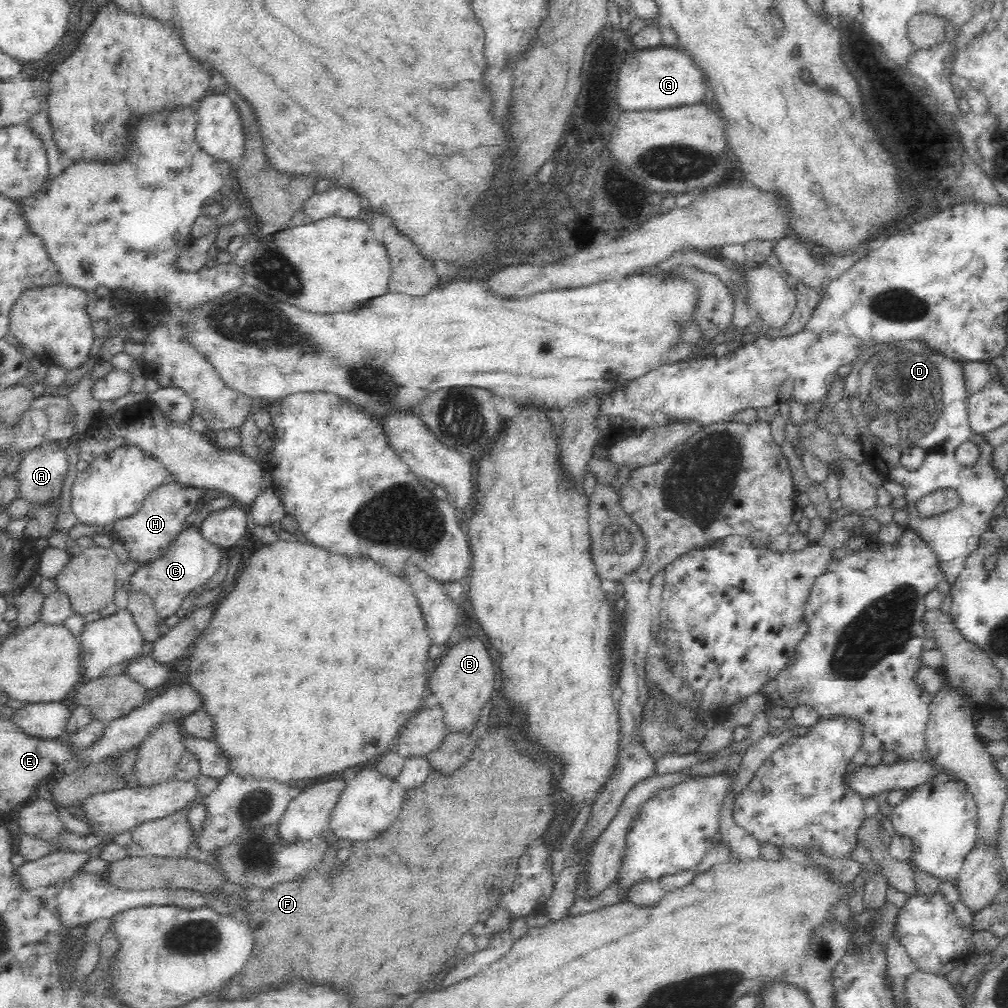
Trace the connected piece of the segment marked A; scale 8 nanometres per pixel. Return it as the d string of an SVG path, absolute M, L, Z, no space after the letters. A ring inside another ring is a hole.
M58 442L42 444L38 448L34 448L27 454L24 454L17 464L17 469L13 474L15 482L15 498L20 498L28 504L29 513L51 506L59 502L62 498L62 488L68 476L68 458L65 450L61 450Z

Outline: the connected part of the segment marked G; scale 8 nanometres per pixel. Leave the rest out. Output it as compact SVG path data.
M658 46L638 49L626 56L618 66L616 74L616 96L614 100L622 110L660 110L678 108L698 103L709 94L708 85L701 69L684 50Z

